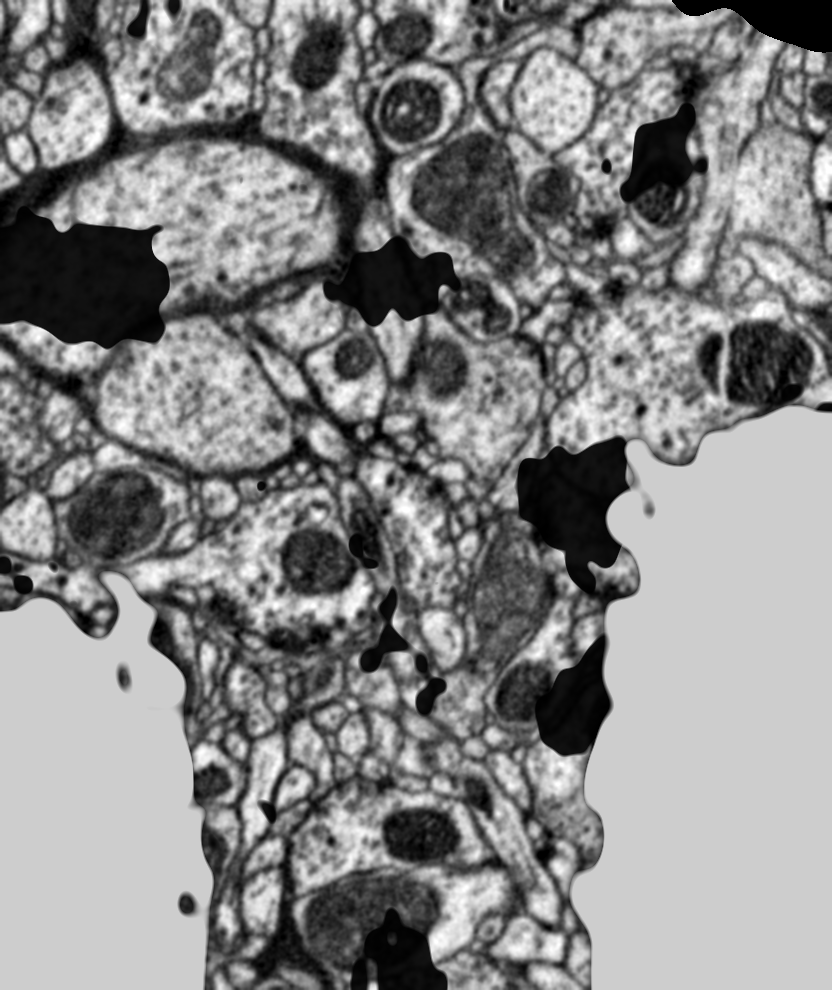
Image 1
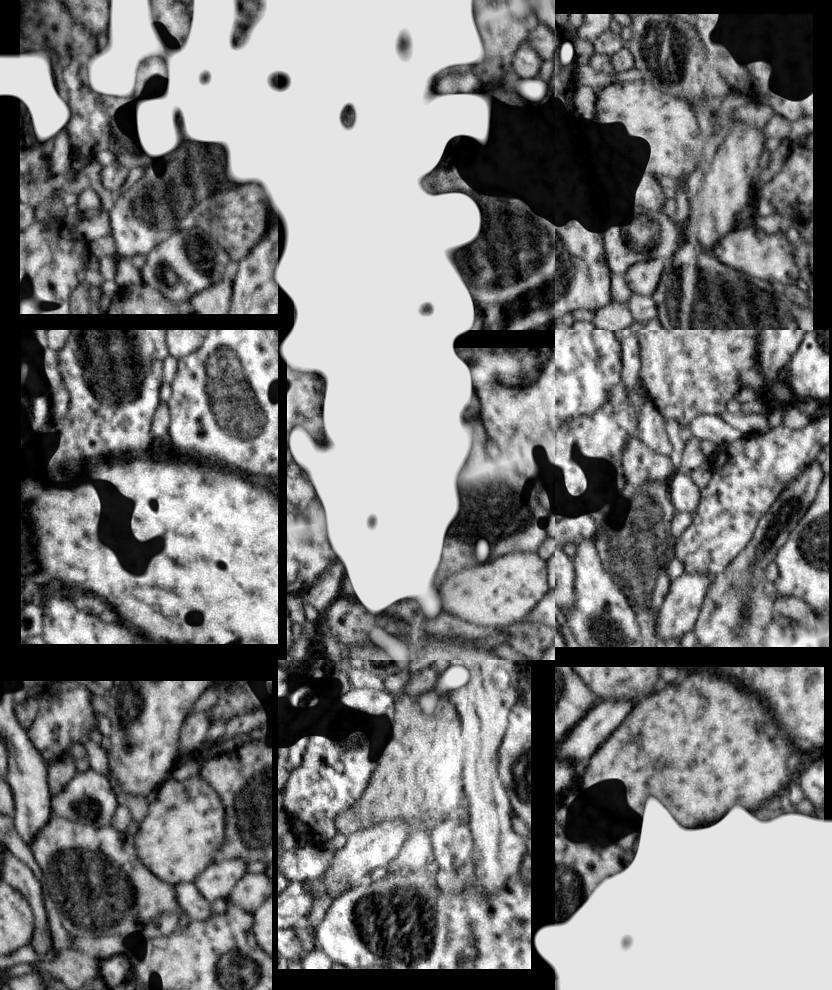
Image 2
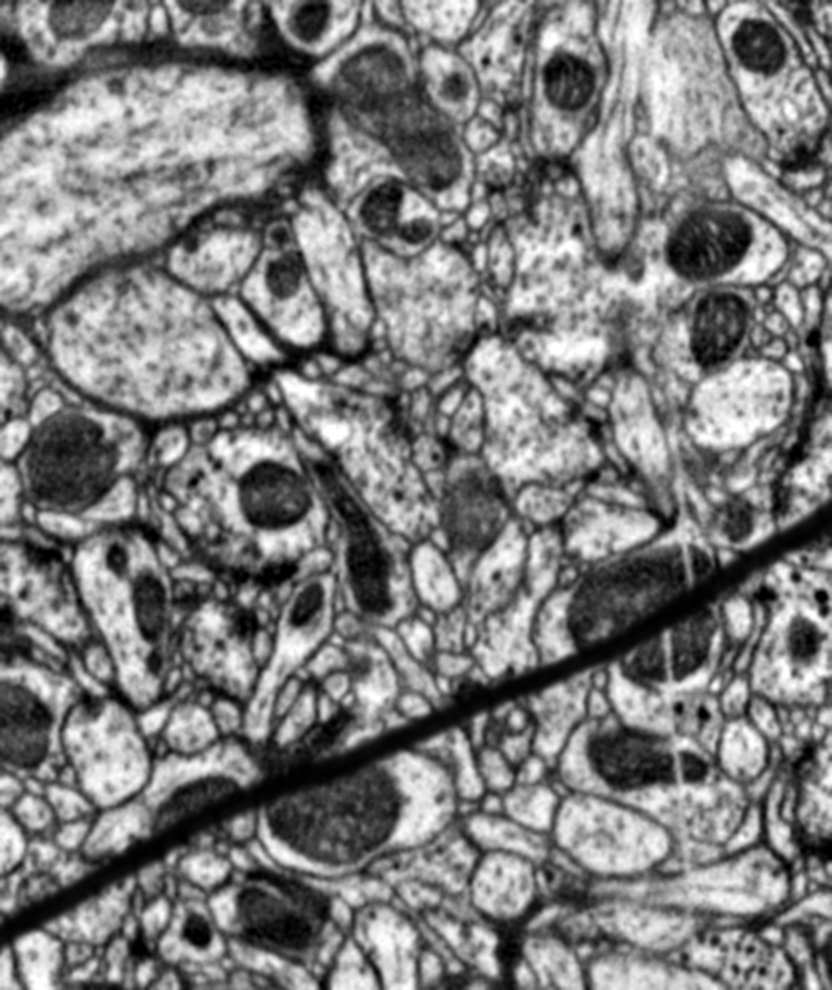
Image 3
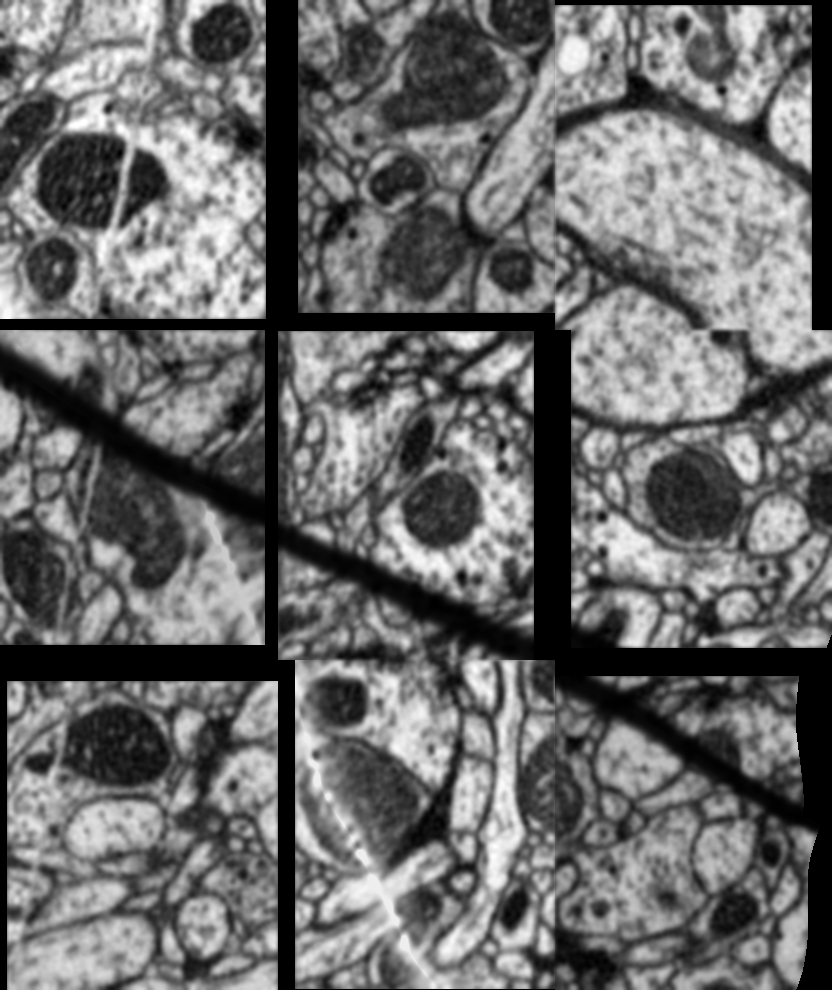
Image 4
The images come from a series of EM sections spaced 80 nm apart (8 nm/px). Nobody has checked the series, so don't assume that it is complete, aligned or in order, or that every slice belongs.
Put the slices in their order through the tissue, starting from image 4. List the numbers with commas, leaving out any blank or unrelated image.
4, 1, 2, 3

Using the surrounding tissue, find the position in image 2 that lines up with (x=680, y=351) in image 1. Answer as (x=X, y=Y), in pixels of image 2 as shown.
(x=487, y=922)

